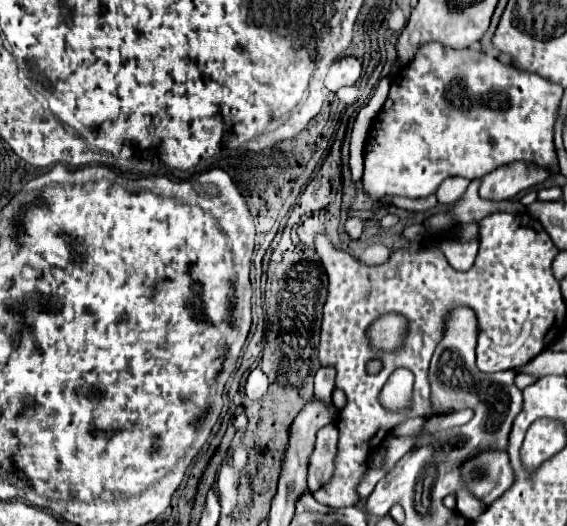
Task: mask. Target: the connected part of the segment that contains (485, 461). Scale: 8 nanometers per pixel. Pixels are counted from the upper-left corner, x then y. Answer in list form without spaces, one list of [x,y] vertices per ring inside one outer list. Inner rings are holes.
[[[479,452],[477,456],[471,456],[461,464],[461,480],[473,496],[491,504],[513,484],[507,452]]]

